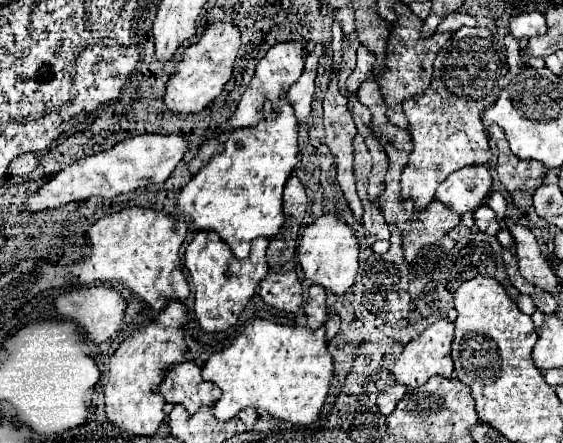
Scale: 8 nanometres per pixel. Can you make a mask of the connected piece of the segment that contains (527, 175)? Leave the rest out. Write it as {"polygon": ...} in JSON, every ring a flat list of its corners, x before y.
{"polygon":[[492,124,488,128,488,136,492,146,496,146,498,164,496,174,504,188,510,192,514,204,526,212,532,208,532,194,542,184,542,176,546,174,546,168,542,164,534,164,534,160,518,160,506,144,506,136,502,128]]}

